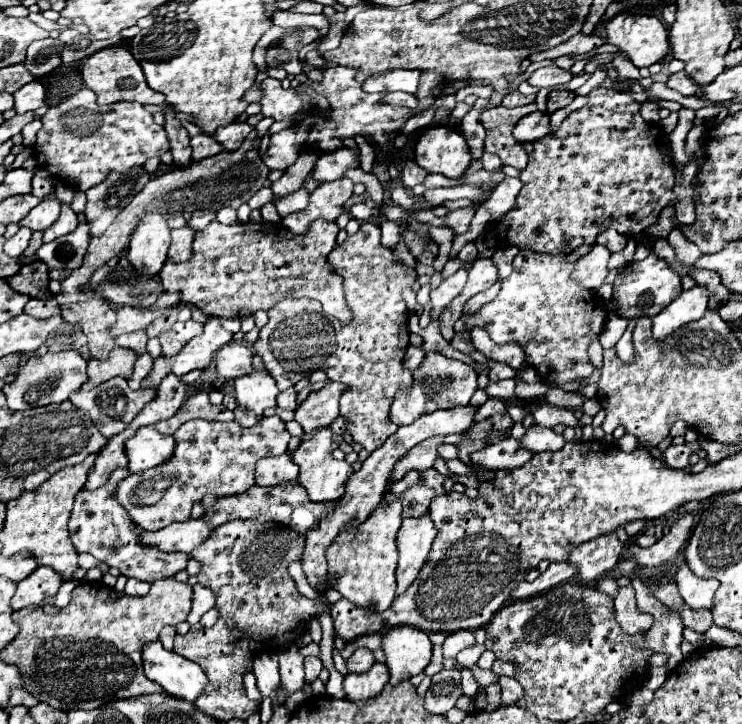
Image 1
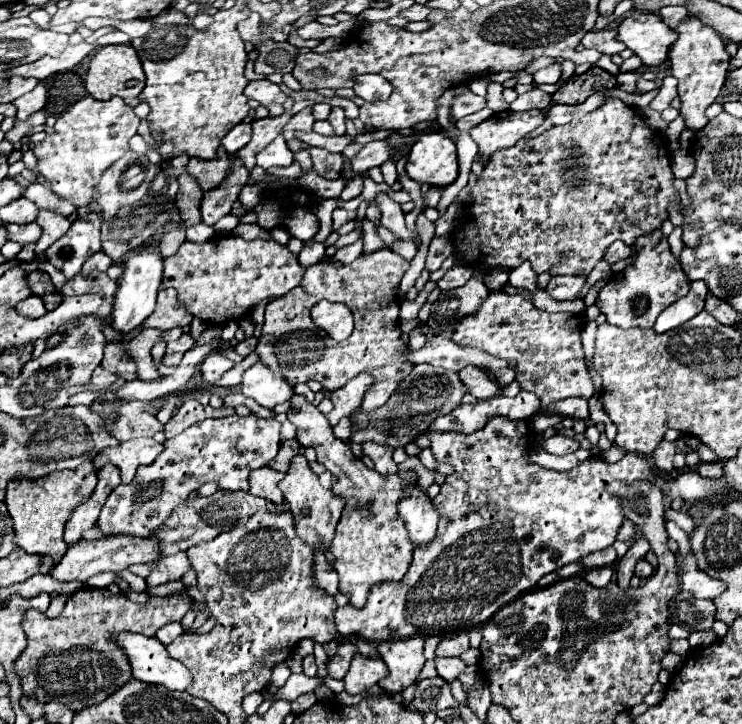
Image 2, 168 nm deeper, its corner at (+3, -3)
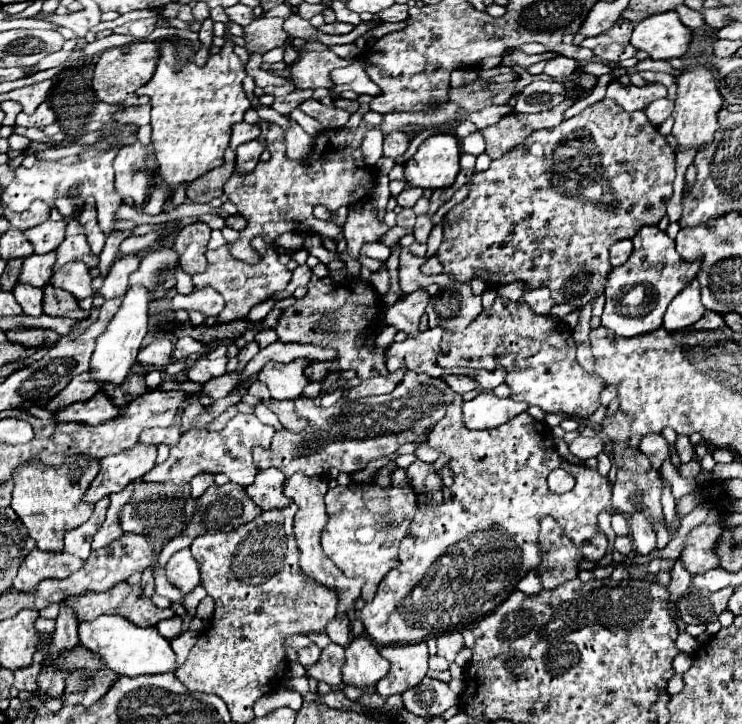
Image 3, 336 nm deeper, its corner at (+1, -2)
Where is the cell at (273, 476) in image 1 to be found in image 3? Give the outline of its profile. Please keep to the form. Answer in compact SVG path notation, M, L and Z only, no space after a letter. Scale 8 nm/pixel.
M276 468L260 470L256 474L256 480L246 488L246 494L264 512L280 510L280 508L286 508L292 504L292 500L288 500L284 496L284 482L286 482L286 476L280 470L276 470Z

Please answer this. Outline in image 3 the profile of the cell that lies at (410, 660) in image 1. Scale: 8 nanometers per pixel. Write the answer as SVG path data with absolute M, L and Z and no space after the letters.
M426 642L402 644L402 646L382 646L380 654L390 662L388 674L376 684L376 692L384 698L392 694L402 694L404 690L418 686L418 682L428 672Z

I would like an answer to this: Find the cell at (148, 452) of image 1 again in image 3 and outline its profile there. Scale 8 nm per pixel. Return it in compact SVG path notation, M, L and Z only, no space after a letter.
M136 444L130 450L122 450L120 454L106 456L100 460L100 472L92 480L88 492L84 494L84 502L96 504L100 498L124 490L130 482L144 476L154 468L156 448L146 444Z

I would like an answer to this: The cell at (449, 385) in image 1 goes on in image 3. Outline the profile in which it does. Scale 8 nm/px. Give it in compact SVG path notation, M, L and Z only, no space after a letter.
M408 372L404 380L384 396L358 398L346 402L340 398L334 406L322 408L316 406L310 398L298 396L294 400L296 412L300 418L308 420L308 426L302 432L278 430L272 438L270 448L254 446L252 456L258 470L270 466L284 472L290 478L296 472L306 476L322 476L332 468L354 474L366 468L370 460L394 454L406 442L426 442L430 430L444 418L448 404L454 400L454 390L446 386L442 378L430 378L426 374Z

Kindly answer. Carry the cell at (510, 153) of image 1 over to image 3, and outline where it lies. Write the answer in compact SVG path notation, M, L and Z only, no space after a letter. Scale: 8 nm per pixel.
M582 94L576 96L566 96L566 100L562 104L558 104L552 110L546 112L538 112L538 114L508 114L506 118L502 118L496 126L488 126L482 130L482 136L486 140L486 154L496 160L500 158L506 150L522 144L526 140L526 136L530 136L536 130L550 130L554 126L558 126L564 120L564 112L574 106L578 100L582 98Z

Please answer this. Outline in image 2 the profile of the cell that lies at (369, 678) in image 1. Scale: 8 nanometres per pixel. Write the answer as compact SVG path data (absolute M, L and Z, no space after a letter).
M356 655L344 677L346 693L360 695L370 687L374 687L386 675L388 675L388 667L382 659L368 659L364 655Z

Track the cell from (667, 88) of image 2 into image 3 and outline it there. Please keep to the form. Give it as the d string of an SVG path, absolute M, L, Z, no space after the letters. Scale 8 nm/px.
M662 98L662 100L654 100L644 112L646 112L646 116L648 116L648 122L650 122L654 128L658 128L660 124L664 124L664 120L668 120L672 108L674 108L674 102L668 100L668 98Z

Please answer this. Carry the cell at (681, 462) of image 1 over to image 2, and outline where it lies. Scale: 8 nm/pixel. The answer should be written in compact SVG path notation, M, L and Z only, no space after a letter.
M662 441L656 451L654 451L654 463L660 471L674 471L674 455L676 455L676 445L674 443L668 443L668 441Z

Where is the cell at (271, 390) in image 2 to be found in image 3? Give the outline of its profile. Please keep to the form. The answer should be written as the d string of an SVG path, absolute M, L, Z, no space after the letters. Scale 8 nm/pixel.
M298 358L290 364L268 362L258 374L258 380L268 386L274 400L294 400L310 382L310 378L304 374L306 364L310 366L310 360L306 358Z

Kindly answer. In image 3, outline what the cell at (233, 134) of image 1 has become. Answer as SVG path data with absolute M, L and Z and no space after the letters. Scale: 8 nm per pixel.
M240 122L240 124L234 124L232 126L232 140L230 140L230 148L236 150L240 144L244 142L250 142L250 140L256 140L260 136L260 128L254 126L254 124L246 124L246 122Z

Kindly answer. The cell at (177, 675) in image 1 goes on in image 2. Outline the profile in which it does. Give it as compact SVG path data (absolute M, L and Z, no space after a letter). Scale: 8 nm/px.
M120 633L116 635L116 641L130 659L134 679L156 683L168 687L170 691L186 691L192 685L192 673L188 671L188 667L172 659L156 637Z

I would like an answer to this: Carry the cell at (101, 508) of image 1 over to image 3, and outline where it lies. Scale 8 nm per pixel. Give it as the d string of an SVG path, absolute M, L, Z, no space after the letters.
M190 548L176 552L166 564L166 578L168 582L178 588L182 594L188 594L200 584L200 570L198 562L192 558Z

